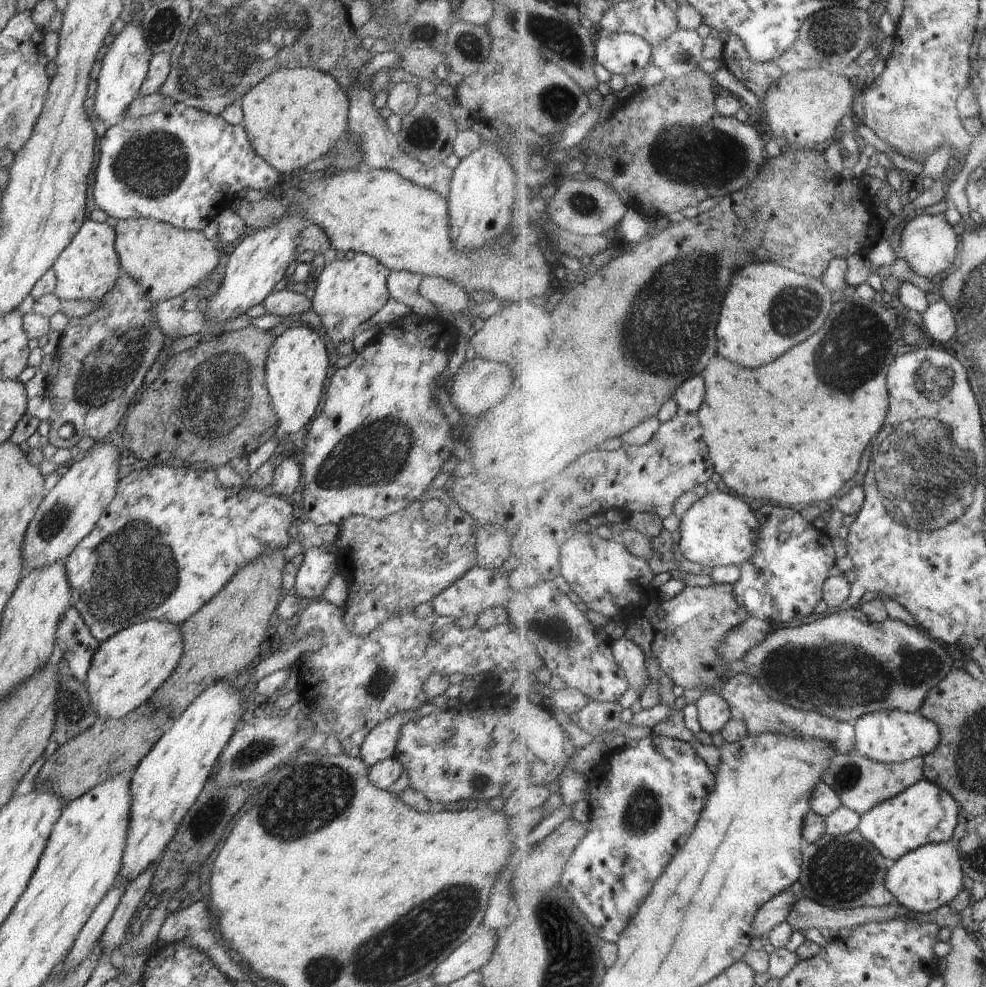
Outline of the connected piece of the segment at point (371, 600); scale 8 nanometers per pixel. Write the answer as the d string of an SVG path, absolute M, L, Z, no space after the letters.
M430 488L428 492L432 492L432 498L444 502L448 509L442 524L424 521L421 499L380 520L352 515L339 524L335 555L338 573L344 576L347 584L348 601L343 610L344 624L350 634L366 636L391 616L414 611L477 566L477 522L444 488Z

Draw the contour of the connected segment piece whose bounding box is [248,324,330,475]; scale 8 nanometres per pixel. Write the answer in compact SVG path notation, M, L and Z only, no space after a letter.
M310 325L288 328L276 337L270 346L265 362L265 383L271 396L271 406L278 418L276 434L248 456L248 475L264 464L280 445L283 437L302 430L316 414L320 396L325 391L324 380L328 376L328 352L324 341Z

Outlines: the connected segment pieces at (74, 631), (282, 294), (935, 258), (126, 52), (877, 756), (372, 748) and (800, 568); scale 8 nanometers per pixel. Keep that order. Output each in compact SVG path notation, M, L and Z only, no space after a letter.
M74 606L66 610L56 630L56 643L63 652L64 663L80 684L86 684L93 654L100 643L90 634L83 618Z
M274 290L262 304L268 313L282 316L288 320L296 319L299 315L312 309L312 301L306 295L290 290Z
M945 214L918 215L906 223L904 228L900 228L897 238L902 244L904 260L912 264L916 274L924 278L934 278L934 276L944 274L956 264L958 250L960 250L960 238L958 238L960 233L959 227L950 224Z
M136 18L124 26L124 30L115 35L113 43L108 46L102 68L97 78L97 89L94 95L94 114L98 120L110 128L126 119L126 110L139 94L139 90L147 77L152 52L148 50L142 34L141 19Z
M889 710L868 714L855 723L857 730L857 749L878 762L888 764L903 763L918 757L931 755L942 742L942 730L936 720L919 712L906 710Z
M404 711L376 724L362 742L356 755L367 767L392 757L394 750L396 750L396 744L398 744L398 736L400 736L402 726L416 718L414 711Z
M762 505L756 510L756 516L760 520L762 536L760 536L760 548L756 556L744 564L742 578L734 585L736 598L742 606L746 606L753 616L775 624L792 624L802 622L810 618L818 606L820 600L825 600L824 587L830 578L830 570L836 566L836 550L832 538L825 530L818 529L813 522L808 522L799 508L784 507L783 505Z

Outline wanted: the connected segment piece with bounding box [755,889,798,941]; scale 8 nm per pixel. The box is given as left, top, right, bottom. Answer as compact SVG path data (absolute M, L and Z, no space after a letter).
M791 889L779 894L775 899L767 902L755 920L756 938L768 941L772 930L789 920L792 908L798 899Z

